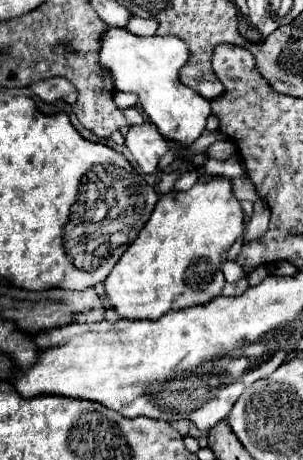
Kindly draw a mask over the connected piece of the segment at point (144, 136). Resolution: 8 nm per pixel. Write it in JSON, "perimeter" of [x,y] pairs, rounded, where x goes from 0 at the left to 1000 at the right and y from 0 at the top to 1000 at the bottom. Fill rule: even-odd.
{"perimeter":[[[505,267],[432,276],[413,315],[472,376],[512,376],[525,346],[551,333],[551,302],[518,285],[518,276],[505,276]]]}

